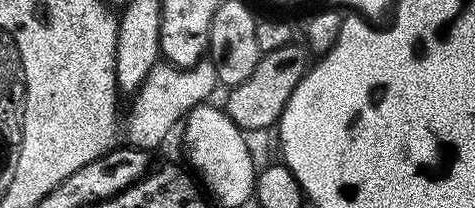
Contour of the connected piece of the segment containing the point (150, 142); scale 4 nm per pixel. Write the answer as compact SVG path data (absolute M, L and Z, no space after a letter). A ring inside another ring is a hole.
M210 59L200 60L193 68L176 68L166 62L156 64L134 97L134 147L154 150L174 130L175 123L179 124L198 104L212 99L215 88L217 81Z

